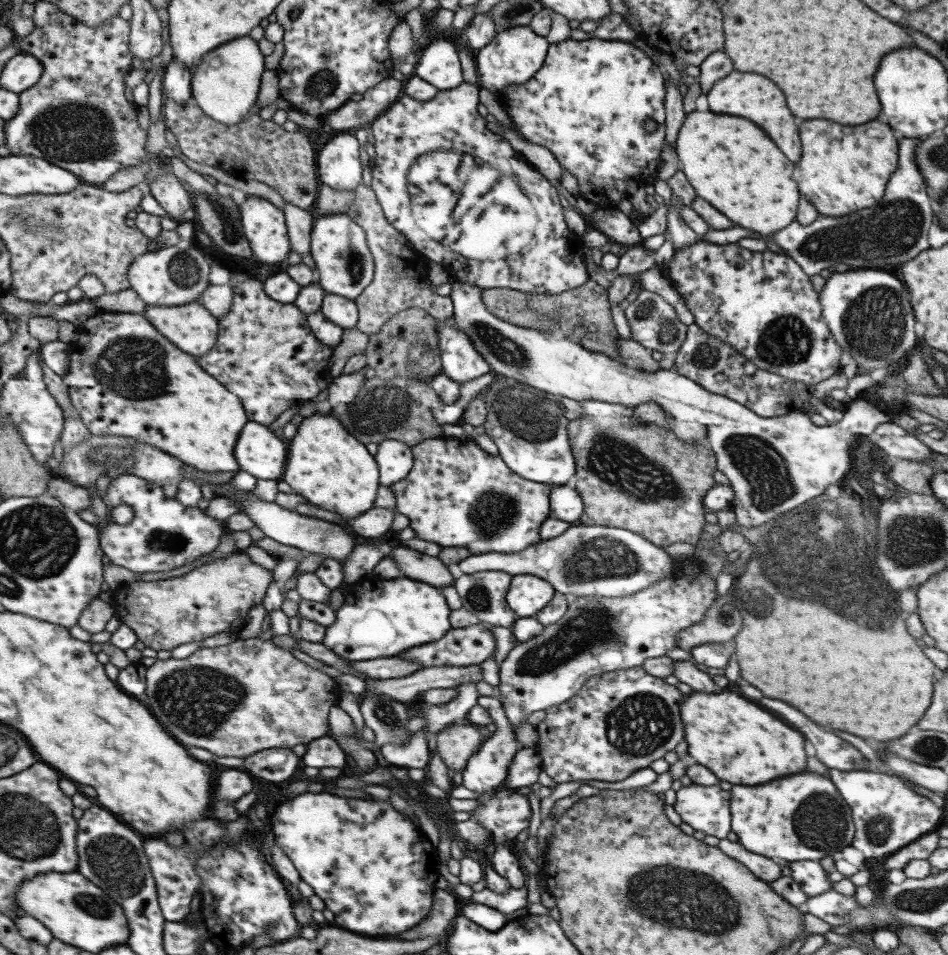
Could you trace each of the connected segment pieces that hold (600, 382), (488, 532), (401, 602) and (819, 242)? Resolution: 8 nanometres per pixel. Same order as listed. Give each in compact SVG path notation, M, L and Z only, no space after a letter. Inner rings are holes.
M451 281L451 291L447 298L452 302L451 318L455 322L454 325L467 335L473 348L483 357L493 373L500 378L511 378L544 393L557 394L576 401L601 400L621 404L627 408L634 408L646 402L656 402L657 406L664 410L664 414L669 414L675 420L702 424L706 428L704 444L713 451L716 469L728 478L728 485L732 488L733 498L729 507L734 512L737 526L745 528L760 526L797 508L809 498L814 499L819 494L823 496L823 490L829 484L839 482L839 485L843 486L845 480L851 480L845 476L845 472L853 470L853 466L849 466L850 450L858 440L871 433L877 424L889 421L887 413L879 411L877 406L860 398L852 399L845 404L841 420L824 426L813 425L809 421L809 415L802 411L786 412L771 418L760 417L730 398L711 394L691 379L679 374L673 367L653 372L631 369L623 362L613 360L607 355L587 350L567 333L559 335L505 323L483 306L480 297L482 290L483 288L474 284Z
M461 436L460 438L435 438L425 439L410 447L412 454L412 467L407 473L407 476L402 481L394 482L389 485L389 490L393 492L395 496L395 510L399 514L409 518L409 528L415 532L419 532L419 538L421 540L427 540L427 542L437 542L437 546L463 546L467 548L471 554L485 554L485 552L497 552L500 554L514 554L523 549L535 545L540 541L538 536L539 526L547 518L547 506L548 498L550 495L550 489L552 486L541 484L540 482L528 481L527 479L517 476L512 470L507 468L507 465L498 457L498 455L490 455L478 447L471 438L467 436Z
M367 576L361 584L352 584L344 589L344 600L334 611L335 619L326 627L322 641L325 648L347 661L371 660L375 658L395 657L408 648L439 640L450 628L448 616L450 608L437 588L427 586L423 582L413 582L409 578L393 578L379 580L375 576Z
M905 137L898 140L899 164L891 178L885 183L885 194L877 204L856 210L840 217L815 218L811 224L801 226L791 222L779 230L771 240L792 258L810 278L821 270L832 270L837 264L845 264L850 269L891 270L899 262L915 258L927 244L927 232L931 228L931 208L927 198L926 182L919 174L914 152L920 137ZM909 214L909 216L897 216Z

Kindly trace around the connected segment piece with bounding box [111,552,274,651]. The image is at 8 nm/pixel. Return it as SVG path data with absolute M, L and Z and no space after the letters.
M234 552L229 557L198 565L178 577L155 582L134 581L123 584L112 590L111 608L118 615L120 622L134 631L136 640L143 642L145 647L155 651L170 651L172 647L185 642L202 641L218 632L241 629L248 610L261 603L271 582L274 582L271 570L251 563L251 559L244 553Z

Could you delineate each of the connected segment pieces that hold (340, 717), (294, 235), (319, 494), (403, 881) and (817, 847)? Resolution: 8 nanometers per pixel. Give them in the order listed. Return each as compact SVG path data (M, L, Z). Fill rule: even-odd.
M337 704L329 709L328 728L338 746L345 750L345 754L349 754L363 772L369 772L371 766L375 764L375 758L373 758L373 754L367 754L367 750L363 750L361 746L357 745L351 718Z
M285 201L282 213L290 248L295 249L300 255L309 253L310 230L315 218L312 210L303 210Z
M331 412L313 413L303 418L296 428L295 436L287 444L287 460L281 480L311 504L331 510L343 518L355 518L369 510L379 484L377 466L363 444L349 436Z
M299 794L297 798L289 800L289 804L281 804L275 808L275 812L269 816L269 824L267 824L267 834L274 841L292 862L297 870L300 880L306 882L313 890L313 894L318 896L325 905L333 913L332 925L337 924L341 929L357 934L367 934L367 936L377 936L377 934L399 934L405 932L409 928L413 928L415 924L421 922L429 912L432 905L432 894L435 880L438 878L439 862L437 860L437 851L435 841L431 846L432 840L429 835L422 829L417 828L415 824L406 815L391 807L388 801L383 800L347 800L347 798L337 798L331 794Z
M811 772L791 774L789 778L779 778L775 782L767 782L759 786L731 785L728 791L730 830L736 834L736 841L745 850L781 865L795 861L818 861L827 856L837 857L842 848L851 844L854 826L849 806L833 786L829 778L815 776Z

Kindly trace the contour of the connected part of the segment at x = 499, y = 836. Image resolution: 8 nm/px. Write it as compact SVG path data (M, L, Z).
M478 695L476 704L482 706L491 717L496 726L493 735L486 737L466 762L462 768L461 786L476 792L478 807L471 811L471 819L475 825L479 824L481 828L487 829L490 834L490 842L494 845L495 851L488 855L491 868L499 875L505 878L510 884L510 888L523 888L526 886L526 876L520 861L516 858L513 848L515 836L528 827L531 809L529 809L528 797L516 792L516 789L503 787L502 782L508 771L509 763L520 745L515 739L512 728L504 715L501 703L494 697Z

